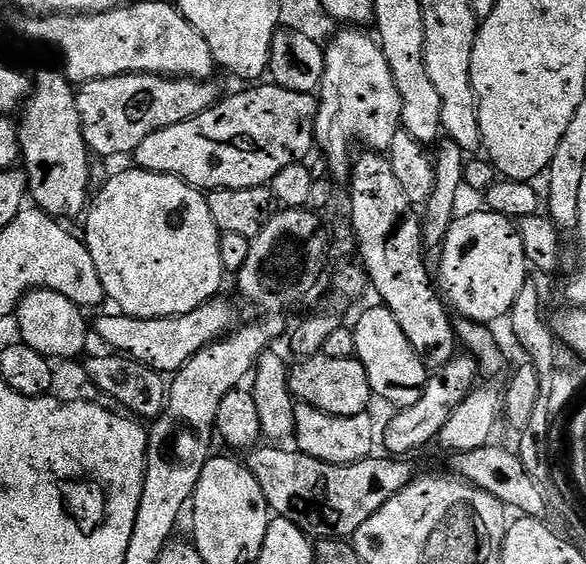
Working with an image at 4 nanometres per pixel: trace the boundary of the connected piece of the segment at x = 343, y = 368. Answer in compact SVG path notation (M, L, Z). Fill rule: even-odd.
M323 354L301 359L291 365L288 385L293 397L301 404L313 404L331 416L357 416L371 409L374 403L368 372L355 358L330 358Z

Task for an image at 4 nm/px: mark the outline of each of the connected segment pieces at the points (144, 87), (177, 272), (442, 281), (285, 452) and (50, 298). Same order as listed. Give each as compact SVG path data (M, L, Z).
M139 72L133 76L115 76L79 85L76 92L77 107L81 112L82 130L89 149L100 156L135 153L139 144L154 134L154 130L178 126L178 122L191 116L201 116L208 108L213 108L218 93L212 83L211 79L151 76Z
M129 167L129 172L120 172L112 176L100 188L100 193L95 193L90 207L86 212L86 219L83 221L84 232L82 239L88 245L90 258L94 258L94 266L98 266L98 274L102 278L104 295L109 301L117 304L119 311L125 316L133 316L139 320L150 318L166 318L167 316L181 316L190 314L190 310L198 310L207 300L213 299L220 288L220 283L226 279L226 273L222 266L222 250L220 249L220 228L214 222L214 214L210 214L208 197L201 189L192 187L185 180L179 180L177 176L167 176L157 172L146 172L143 168Z
M500 212L457 215L446 234L440 255L438 288L457 317L491 325L509 315L524 284L529 283L530 265L522 246L519 227Z
M257 446L247 453L246 463L250 474L258 478L258 486L262 486L262 494L271 511L276 516L294 522L310 538L344 540L355 536L362 522L366 522L366 518L378 514L378 510L382 510L382 506L386 506L386 502L390 502L390 498L394 498L398 490L405 488L414 479L414 471L412 472L411 466L407 464L409 461L404 458L385 458L376 454L353 464L331 464L318 458L310 458L304 452L293 450L291 447L284 448L288 446L264 447Z
M42 288L29 292L20 299L20 307L14 313L14 321L20 327L19 339L26 346L38 350L38 354L53 361L75 361L85 355L84 347L90 340L90 324L84 321L85 313L77 304L62 294Z

